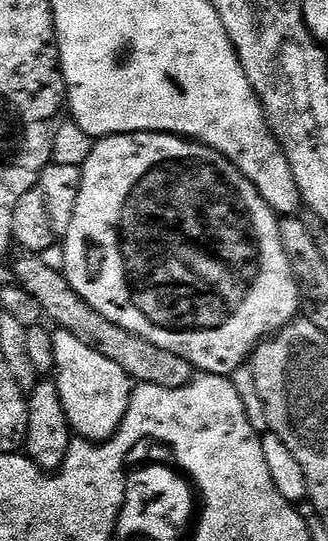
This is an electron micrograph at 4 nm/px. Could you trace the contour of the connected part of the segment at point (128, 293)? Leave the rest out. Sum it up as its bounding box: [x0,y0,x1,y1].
[62,132,301,377]

